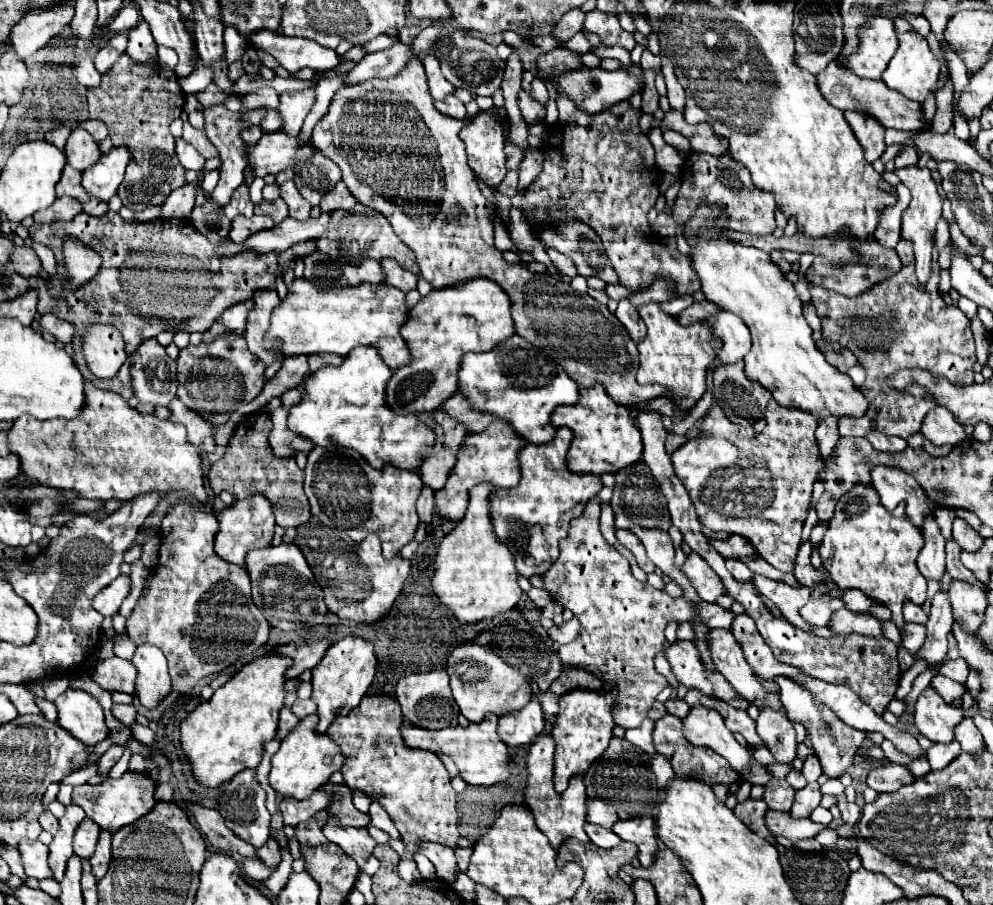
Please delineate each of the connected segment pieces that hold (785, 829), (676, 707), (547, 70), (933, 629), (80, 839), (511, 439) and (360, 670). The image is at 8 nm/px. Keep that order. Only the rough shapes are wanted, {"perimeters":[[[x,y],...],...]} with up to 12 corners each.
{"perimeters":[[[789,812],[767,814],[775,836],[789,840],[813,838],[825,828]],[[679,698],[667,700],[667,714],[681,718],[689,704]],[[555,48],[537,58],[537,78],[581,66],[581,54]],[[947,592],[931,600],[927,638],[915,660],[943,664],[953,628]],[[83,820],[75,830],[73,850],[89,860],[99,828]],[[493,420],[467,436],[435,510],[459,522],[467,490],[519,484],[523,440]],[[347,636],[311,670],[317,734],[373,682],[373,644]]]}

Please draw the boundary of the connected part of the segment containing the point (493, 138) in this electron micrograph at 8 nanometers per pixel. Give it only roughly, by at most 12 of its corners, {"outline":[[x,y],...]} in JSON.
{"outline":[[481,112],[461,128],[469,168],[489,188],[507,172],[505,130]]}

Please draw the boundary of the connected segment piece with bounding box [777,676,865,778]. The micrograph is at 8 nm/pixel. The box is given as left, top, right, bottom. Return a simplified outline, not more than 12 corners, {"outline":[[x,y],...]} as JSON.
{"outline":[[777,676],[791,722],[805,726],[823,772],[839,778],[865,732],[805,686]]}

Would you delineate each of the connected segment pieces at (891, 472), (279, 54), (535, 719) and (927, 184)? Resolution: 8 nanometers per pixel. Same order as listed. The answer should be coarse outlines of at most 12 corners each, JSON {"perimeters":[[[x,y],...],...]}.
{"perimeters":[[[875,466],[873,486],[883,506],[907,504],[921,530],[933,516],[919,482],[897,468]],[[259,30],[247,46],[269,52],[281,68],[331,70],[335,50],[313,40]],[[541,704],[499,716],[507,746],[529,746],[543,732]],[[929,168],[895,174],[911,190],[901,236],[913,242],[917,278],[931,276],[943,198]]]}

